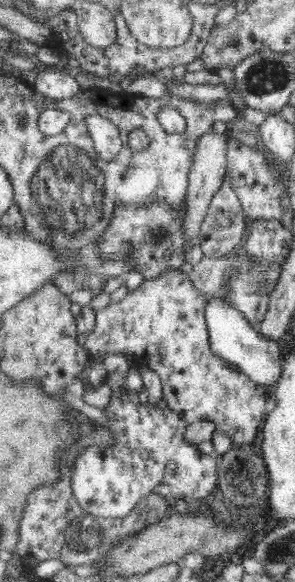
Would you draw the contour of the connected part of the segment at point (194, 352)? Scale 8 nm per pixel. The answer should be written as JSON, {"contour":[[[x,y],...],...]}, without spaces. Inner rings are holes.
{"contour":[[[174,268],[167,272],[160,272],[156,277],[150,279],[144,279],[139,288],[129,291],[123,300],[119,302],[111,302],[105,308],[97,311],[95,328],[87,335],[87,341],[85,342],[85,348],[87,353],[94,356],[99,352],[105,353],[123,353],[132,361],[136,361],[142,366],[147,366],[149,370],[153,370],[162,384],[162,399],[164,399],[166,407],[172,410],[178,417],[187,425],[195,425],[199,422],[208,422],[214,426],[214,432],[220,432],[223,437],[231,440],[232,445],[241,444],[253,444],[255,439],[259,436],[259,430],[262,430],[264,420],[268,415],[265,411],[265,402],[267,402],[267,388],[263,387],[259,383],[255,382],[251,377],[245,374],[241,369],[235,370],[233,364],[229,364],[229,361],[218,355],[211,349],[210,332],[207,326],[206,316],[204,315],[206,307],[206,296],[193,284],[189,273],[183,272],[181,268]]]}

